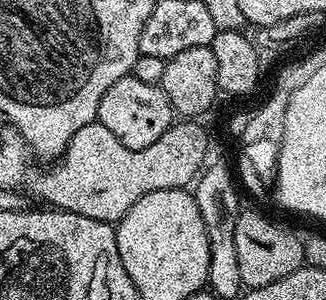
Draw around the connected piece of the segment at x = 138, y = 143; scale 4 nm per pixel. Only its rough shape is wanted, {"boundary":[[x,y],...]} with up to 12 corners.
{"boundary":[[130,75],[105,90],[97,123],[129,150],[171,128],[160,85]]}

